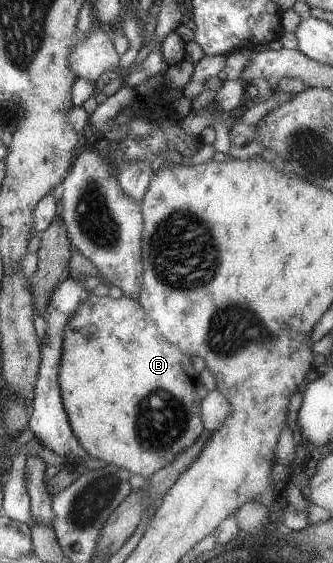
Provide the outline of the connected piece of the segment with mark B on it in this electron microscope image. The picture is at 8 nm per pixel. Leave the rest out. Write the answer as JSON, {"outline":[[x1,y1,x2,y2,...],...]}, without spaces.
{"outline":[[91,292,87,300,82,302,79,308,68,318,67,324,64,326,62,349,63,354,60,358,58,374,62,403,73,434,78,438,81,446,89,456,105,460,107,464,128,470,132,475,141,474,141,476,148,478,154,472,173,462,178,454,191,447,204,433,204,426,200,417,200,402,206,397,208,391,195,375,190,357,157,334,156,324,148,319,144,308,132,298,123,295,114,299,109,295,96,296]]}

